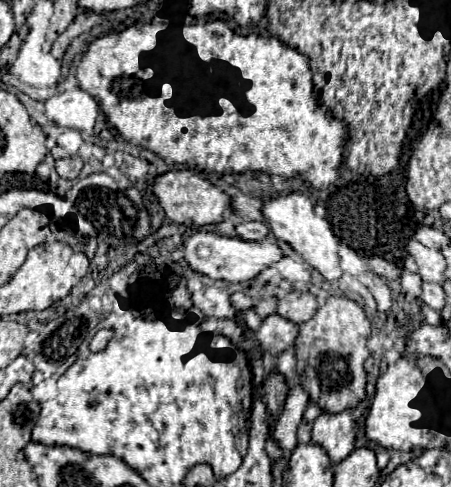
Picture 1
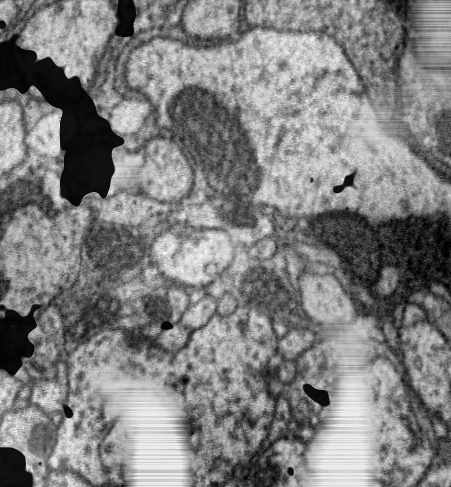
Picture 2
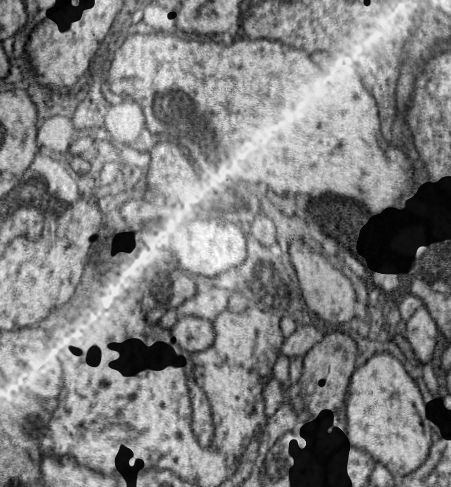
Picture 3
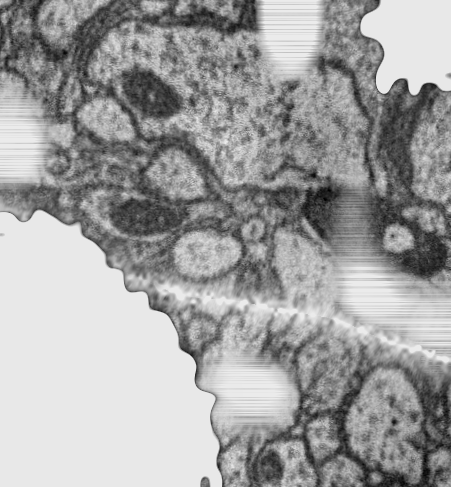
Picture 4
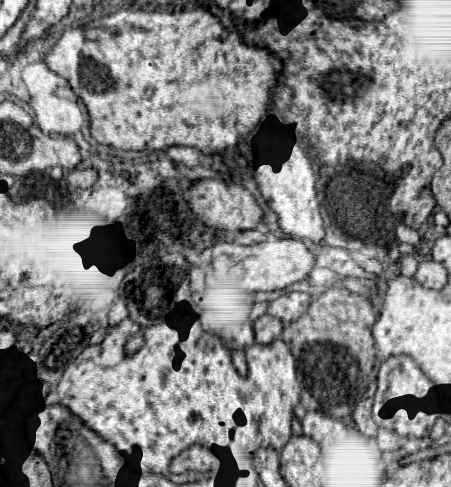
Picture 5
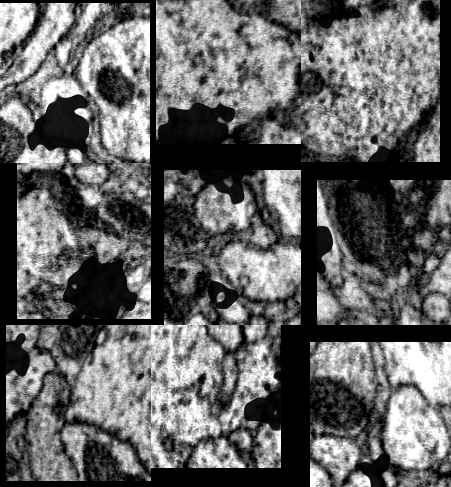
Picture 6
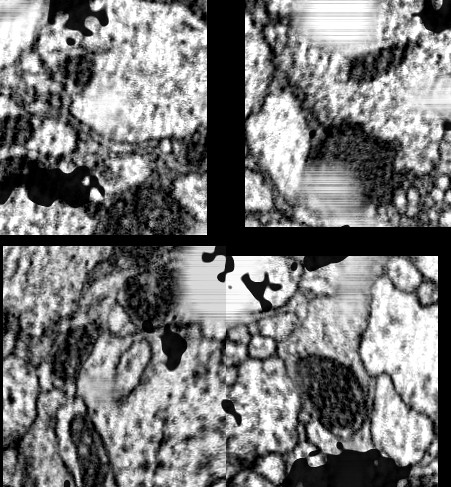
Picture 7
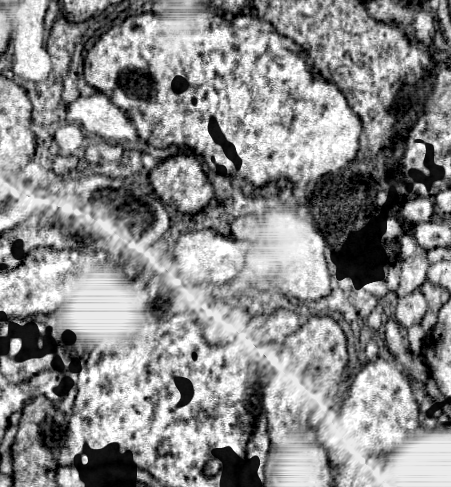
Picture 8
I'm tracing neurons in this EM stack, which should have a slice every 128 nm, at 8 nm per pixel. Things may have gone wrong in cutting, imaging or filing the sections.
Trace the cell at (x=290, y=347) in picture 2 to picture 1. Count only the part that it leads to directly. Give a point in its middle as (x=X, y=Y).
(x=298, y=306)

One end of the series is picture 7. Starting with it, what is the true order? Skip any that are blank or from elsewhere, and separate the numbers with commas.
7, 5, 6, 1, 8, 4, 3, 2

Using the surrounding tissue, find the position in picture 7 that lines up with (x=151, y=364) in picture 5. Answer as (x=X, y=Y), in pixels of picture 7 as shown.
(x=153, y=375)

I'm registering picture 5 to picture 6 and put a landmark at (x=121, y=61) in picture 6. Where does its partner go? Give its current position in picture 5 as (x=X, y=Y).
(x=115, y=58)

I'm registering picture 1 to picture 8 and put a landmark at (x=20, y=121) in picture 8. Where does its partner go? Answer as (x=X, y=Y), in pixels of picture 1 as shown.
(x=21, y=125)

